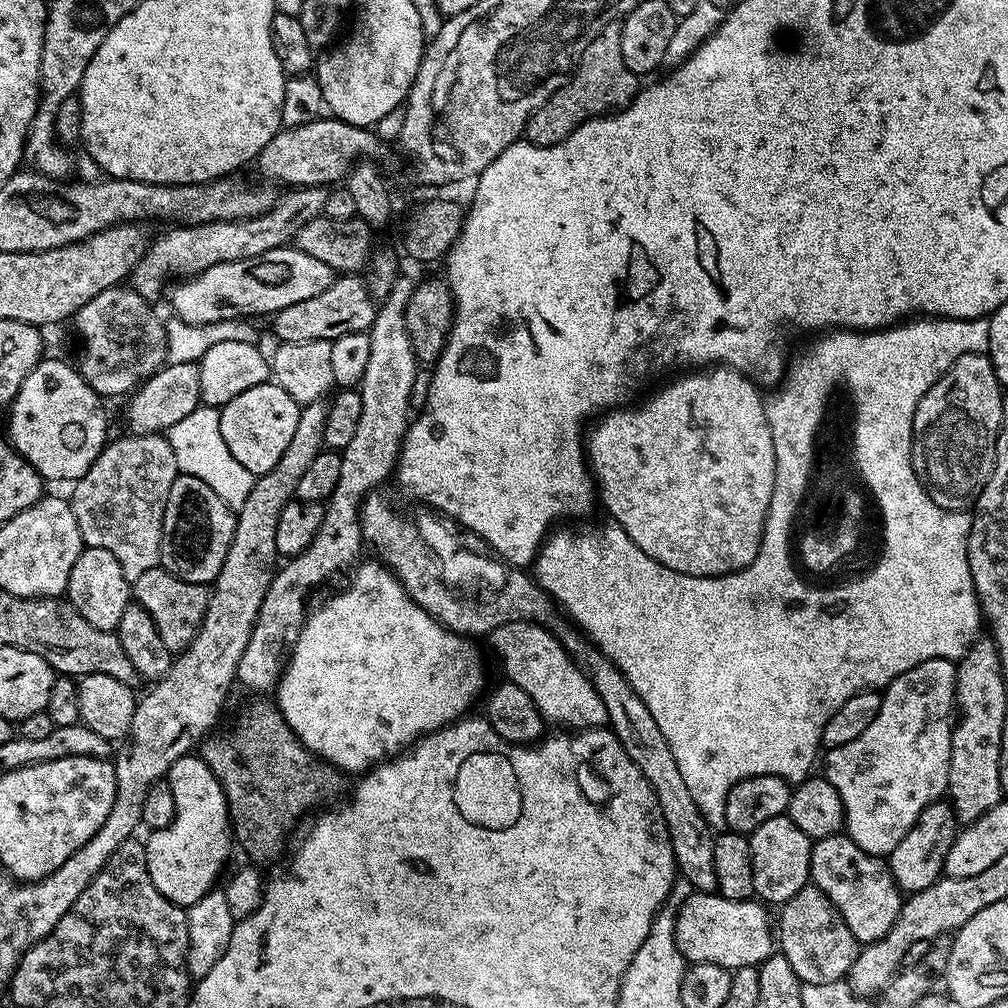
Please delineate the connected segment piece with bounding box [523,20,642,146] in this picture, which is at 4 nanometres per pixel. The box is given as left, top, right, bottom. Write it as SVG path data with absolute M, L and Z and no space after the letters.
M612 20L594 38L594 42L584 48L571 80L565 82L528 119L523 139L538 146L554 146L562 142L575 128L582 126L582 122L591 120L593 116L603 116L625 108L640 91L640 80L641 77L632 72L622 59L622 23L620 20Z

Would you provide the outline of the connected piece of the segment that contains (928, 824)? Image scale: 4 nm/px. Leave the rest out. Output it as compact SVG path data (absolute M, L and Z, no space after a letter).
M941 798L935 800L914 822L914 826L894 846L894 850L886 857L886 863L897 886L900 887L901 893L911 894L926 890L936 880L941 879L946 862L946 854L950 854L952 841L956 839L958 831L958 821L956 811L953 810L951 803L947 799Z

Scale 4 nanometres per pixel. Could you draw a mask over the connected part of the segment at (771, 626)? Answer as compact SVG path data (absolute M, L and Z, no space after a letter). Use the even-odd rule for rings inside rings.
M912 318L907 322L894 324L891 328L832 330L827 333L827 336L828 340L814 341L812 349L799 357L802 361L802 374L798 378L786 378L782 387L776 390L781 392L774 393L772 400L770 396L766 404L776 455L776 481L773 494L775 501L772 503L772 508L776 512L792 512L792 520L788 520L788 540L784 540L784 548L788 548L788 552L766 552L759 549L750 566L725 576L678 574L654 562L654 558L647 556L619 524L608 522L605 528L557 527L541 544L534 561L536 583L543 587L556 604L571 617L575 627L596 643L593 644L595 651L609 656L616 663L618 670L622 670L622 674L638 694L638 698L646 702L646 710L654 714L654 722L658 722L658 730L662 730L666 742L670 742L670 750L674 750L674 762L678 762L678 771L682 773L682 778L686 782L686 790L690 790L690 798L694 798L694 806L698 806L702 818L706 818L706 822L716 834L728 828L726 798L738 782L751 776L777 776L788 781L789 785L795 786L808 779L813 771L812 763L815 760L817 763L818 753L822 748L826 722L834 714L834 710L838 710L838 706L842 706L842 702L849 700L855 692L883 690L897 676L906 674L906 670L927 660L958 662L971 650L982 632L982 613L974 590L974 582L970 578L968 561L968 539L972 517L968 512L951 512L932 501L912 465L912 427L914 410L918 402L928 393L930 386L934 386L934 382L938 382L938 378L942 378L942 374L950 370L956 359L962 358L962 354L971 352L987 353L990 338L988 320ZM842 460L860 460L860 464L864 464L864 476L868 476L868 480L872 480L872 488L880 492L880 504L884 504L884 516L888 516L888 536L886 536L886 522L874 516L864 504L858 504L856 512L846 520L848 534L842 536L840 540L836 540L826 528L824 524L826 508L844 494L844 480L804 480L803 476L842 476Z

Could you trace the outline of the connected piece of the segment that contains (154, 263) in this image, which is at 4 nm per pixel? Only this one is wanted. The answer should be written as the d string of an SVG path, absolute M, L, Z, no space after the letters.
M323 187L292 188L277 199L276 205L266 214L246 218L245 220L215 220L205 224L186 224L169 227L165 236L160 236L149 243L146 254L134 266L130 275L130 287L144 300L156 302L164 288L168 276L187 278L196 276L210 266L222 262L242 262L246 258L258 258L266 250L283 248L295 241L298 230L306 226L315 216L323 213L328 192Z

